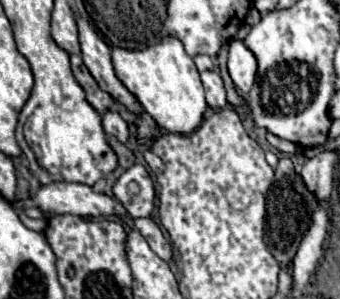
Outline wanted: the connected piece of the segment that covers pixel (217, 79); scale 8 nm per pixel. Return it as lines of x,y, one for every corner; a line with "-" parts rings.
216,71
202,73
202,83
204,83
204,89
206,89
206,101
214,111
228,107
224,83
222,83
222,77

